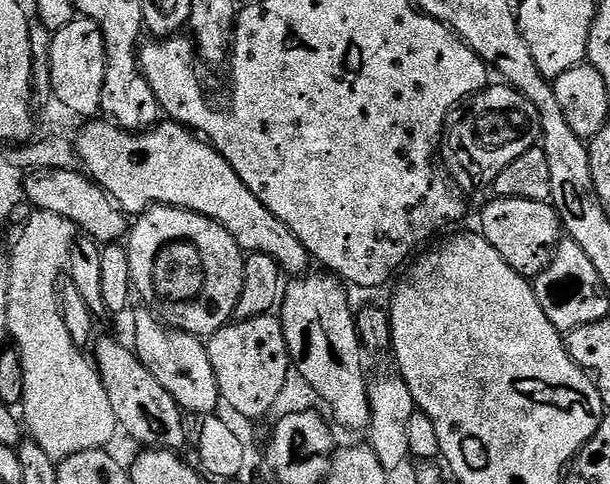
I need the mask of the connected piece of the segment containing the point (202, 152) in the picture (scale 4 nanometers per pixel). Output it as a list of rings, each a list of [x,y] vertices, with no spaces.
[[[93,118],[86,124],[89,125],[75,136],[80,163],[91,179],[108,192],[126,214],[140,214],[154,206],[185,208],[223,226],[233,235],[242,252],[258,252],[275,258],[282,273],[289,275],[290,272],[290,277],[296,278],[310,271],[311,257],[303,242],[299,242],[299,238],[295,238],[295,234],[291,234],[291,230],[287,230],[287,226],[283,226],[283,222],[279,222],[279,218],[275,218],[275,214],[271,214],[271,210],[267,210],[267,206],[263,206],[263,202],[247,190],[243,178],[239,178],[239,174],[231,170],[229,163],[214,150],[213,145],[200,135],[172,122],[158,122],[143,132],[127,132],[105,118]]]

